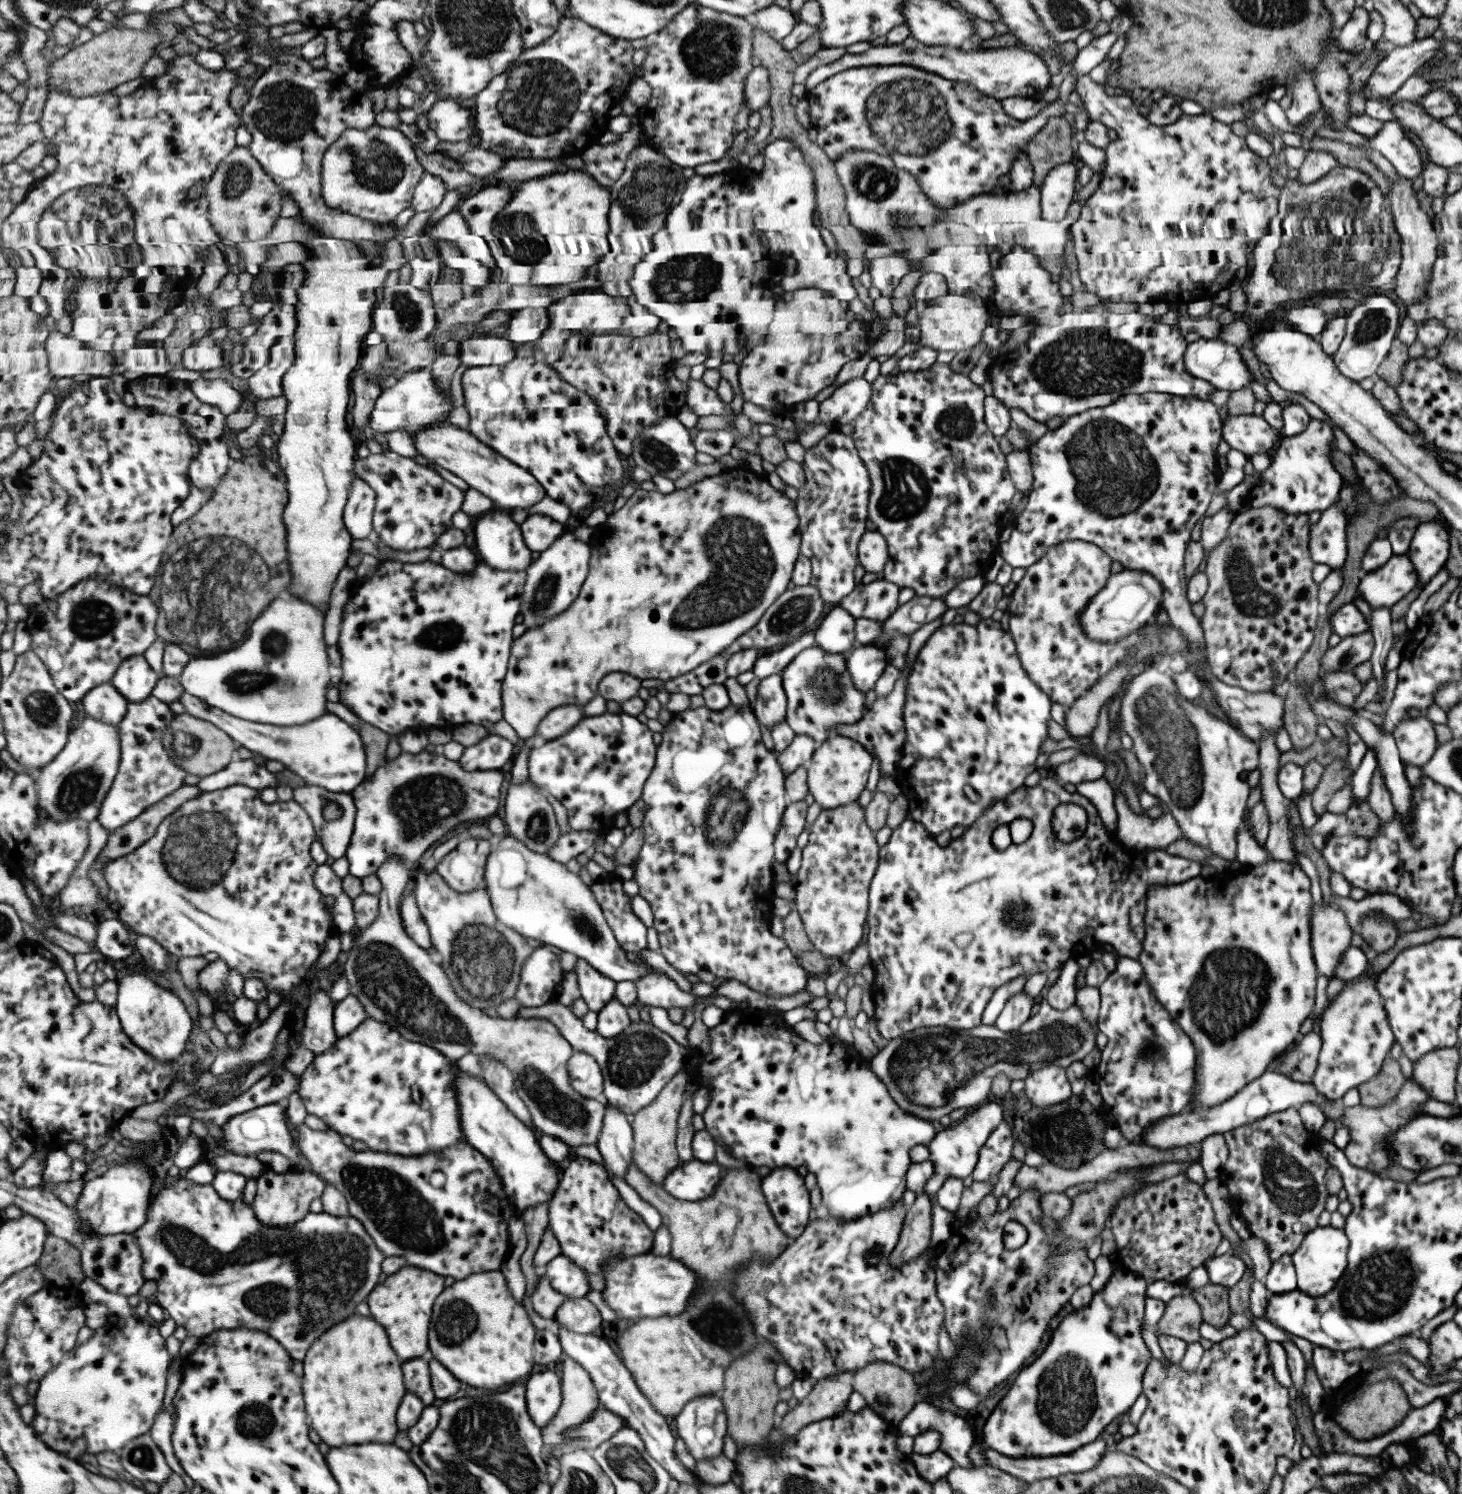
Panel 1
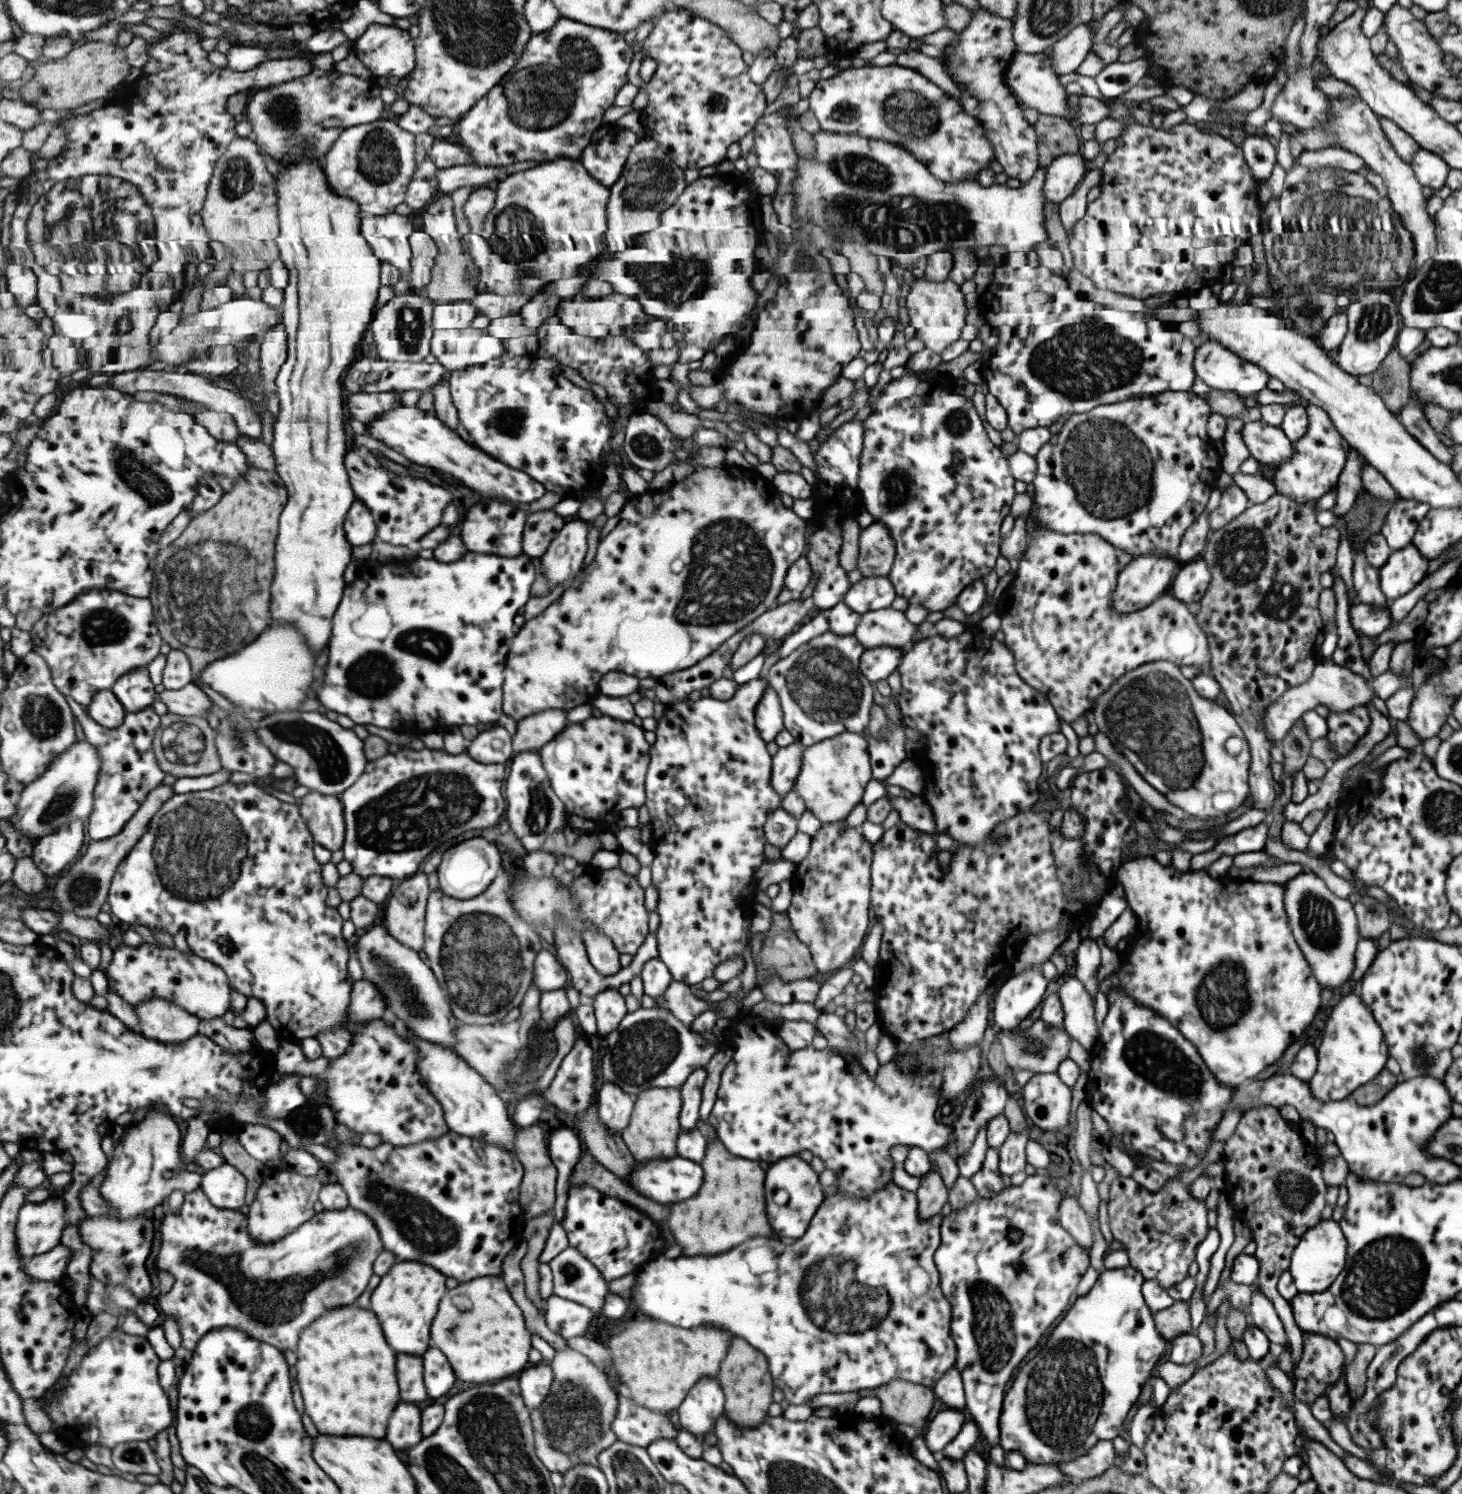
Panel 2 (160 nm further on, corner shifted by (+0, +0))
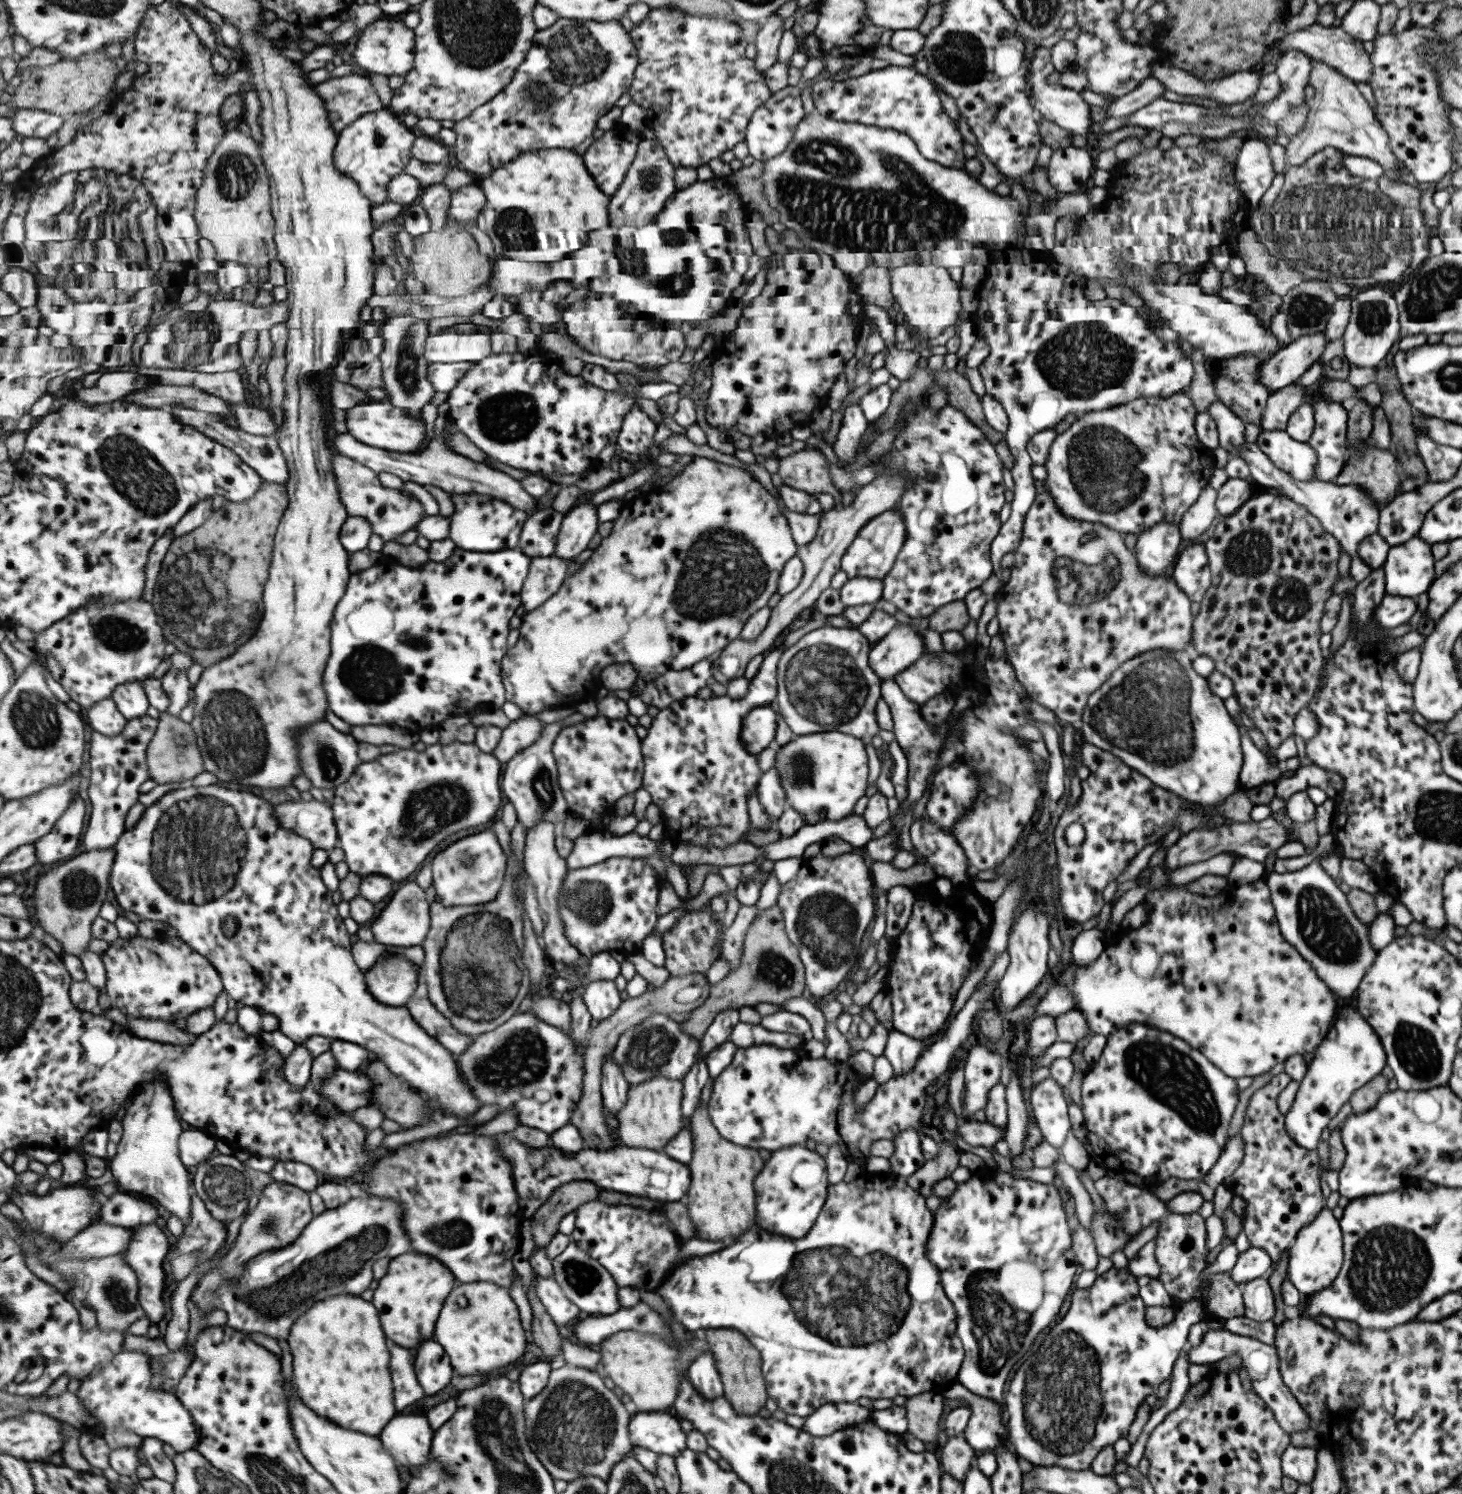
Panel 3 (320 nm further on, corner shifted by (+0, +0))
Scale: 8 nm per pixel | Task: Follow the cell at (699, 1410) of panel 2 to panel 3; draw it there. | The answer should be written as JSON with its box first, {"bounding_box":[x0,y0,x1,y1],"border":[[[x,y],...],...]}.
{"bounding_box":[688,1352,722,1399],"border":[[[705,1352],[699,1360],[693,1363],[688,1370],[688,1377],[702,1397],[712,1399],[722,1396],[722,1382],[714,1364],[714,1358],[709,1352]]]}

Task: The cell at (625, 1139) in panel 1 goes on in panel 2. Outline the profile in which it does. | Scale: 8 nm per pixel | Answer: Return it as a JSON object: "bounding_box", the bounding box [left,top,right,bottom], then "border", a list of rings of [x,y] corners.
{"bounding_box":[597,1082,638,1135],"border":[[[609,1082],[603,1083],[597,1095],[601,1120],[612,1133],[621,1135],[630,1125],[638,1097],[625,1092],[618,1084]]]}

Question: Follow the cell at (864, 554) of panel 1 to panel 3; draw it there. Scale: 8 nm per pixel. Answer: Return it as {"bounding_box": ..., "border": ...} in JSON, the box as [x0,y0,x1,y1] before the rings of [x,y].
{"bounding_box":[840,508,906,579],"border":[[[895,508],[885,511],[864,523],[856,533],[855,539],[840,558],[840,569],[849,579],[855,577],[883,579],[905,541],[906,526],[902,514]]]}

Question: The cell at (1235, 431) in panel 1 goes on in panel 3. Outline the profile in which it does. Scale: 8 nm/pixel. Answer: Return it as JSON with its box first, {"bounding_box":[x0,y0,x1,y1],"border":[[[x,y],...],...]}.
{"bounding_box":[1254,429,1317,482],"border":[[[1262,429],[1254,443],[1279,470],[1295,480],[1307,482],[1314,479],[1317,455],[1307,443],[1290,439],[1283,430]]]}

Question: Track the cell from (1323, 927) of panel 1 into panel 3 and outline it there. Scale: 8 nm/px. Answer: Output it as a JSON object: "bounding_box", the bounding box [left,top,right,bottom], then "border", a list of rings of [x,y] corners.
{"bounding_box":[1263,858,1376,997],"border":[[[1314,858],[1295,872],[1271,872],[1263,879],[1268,887],[1281,936],[1306,960],[1319,980],[1335,997],[1351,996],[1359,986],[1376,952],[1368,939],[1368,927],[1353,913],[1346,894],[1339,890]]]}

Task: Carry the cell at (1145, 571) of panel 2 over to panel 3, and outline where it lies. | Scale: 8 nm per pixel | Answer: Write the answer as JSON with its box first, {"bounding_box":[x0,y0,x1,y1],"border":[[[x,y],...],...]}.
{"bounding_box":[1133,523,1179,577],"border":[[[1157,523],[1137,536],[1133,554],[1140,571],[1156,577],[1169,573],[1179,550],[1178,525]]]}

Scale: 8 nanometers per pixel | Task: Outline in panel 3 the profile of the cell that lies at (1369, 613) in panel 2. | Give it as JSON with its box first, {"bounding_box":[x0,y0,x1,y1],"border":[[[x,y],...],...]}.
{"bounding_box":[1374,595,1418,629],"border":[[[1385,595],[1374,608],[1374,619],[1381,629],[1393,628],[1407,623],[1418,610],[1416,598]]]}

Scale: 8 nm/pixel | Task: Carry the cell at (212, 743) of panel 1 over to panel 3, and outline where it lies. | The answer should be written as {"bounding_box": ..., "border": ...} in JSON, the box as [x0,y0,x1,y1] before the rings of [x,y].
{"bounding_box":[148,711,207,785],"border":[[[166,711],[160,713],[159,720],[156,736],[149,744],[148,749],[149,771],[151,771],[153,781],[158,785],[190,782],[198,774],[207,772],[207,769],[205,769],[204,750],[201,750],[195,744],[189,744],[185,748],[177,746],[177,738],[179,736],[185,736],[187,740],[195,740],[193,734],[191,736],[183,734],[183,720]]]}

